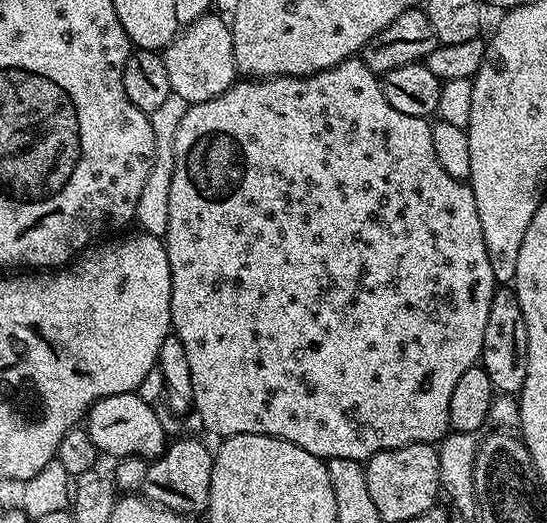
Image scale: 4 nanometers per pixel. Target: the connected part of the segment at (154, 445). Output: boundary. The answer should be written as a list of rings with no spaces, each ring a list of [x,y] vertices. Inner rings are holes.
[[[137,392],[111,394],[99,398],[87,413],[83,427],[89,433],[91,442],[95,442],[98,453],[105,452],[112,458],[122,456],[143,456],[156,458],[162,456],[167,447],[165,424],[157,417],[157,412]]]

